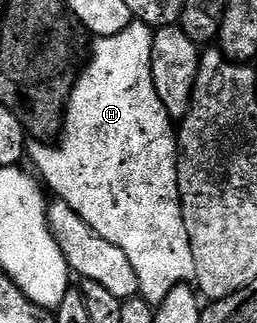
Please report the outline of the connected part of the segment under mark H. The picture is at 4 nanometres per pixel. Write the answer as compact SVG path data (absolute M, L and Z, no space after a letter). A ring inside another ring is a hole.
M133 22L126 26L126 30L122 30L113 36L101 36L91 45L90 59L83 65L80 77L77 78L76 85L72 87L72 93L66 105L64 127L58 140L60 148L52 148L56 146L36 146L33 152L31 149L30 160L32 156L33 162L36 163L37 169L35 168L35 171L38 173L39 179L43 181L47 191L55 199L66 202L66 206L70 206L70 210L74 210L74 214L78 214L78 218L82 218L82 222L86 222L86 226L90 226L102 238L106 238L106 242L114 242L114 246L118 246L125 252L126 258L130 258L130 266L134 266L134 274L138 274L139 295L149 304L159 306L166 298L166 294L170 294L170 290L174 290L180 284L195 281L196 267L194 266L194 254L190 246L190 238L186 234L186 222L182 214L182 206L180 205L178 158L176 157L178 132L174 127L172 117L166 110L166 106L162 106L162 98L158 98L158 90L154 90L154 74L152 73L153 35L154 30L149 24Z

